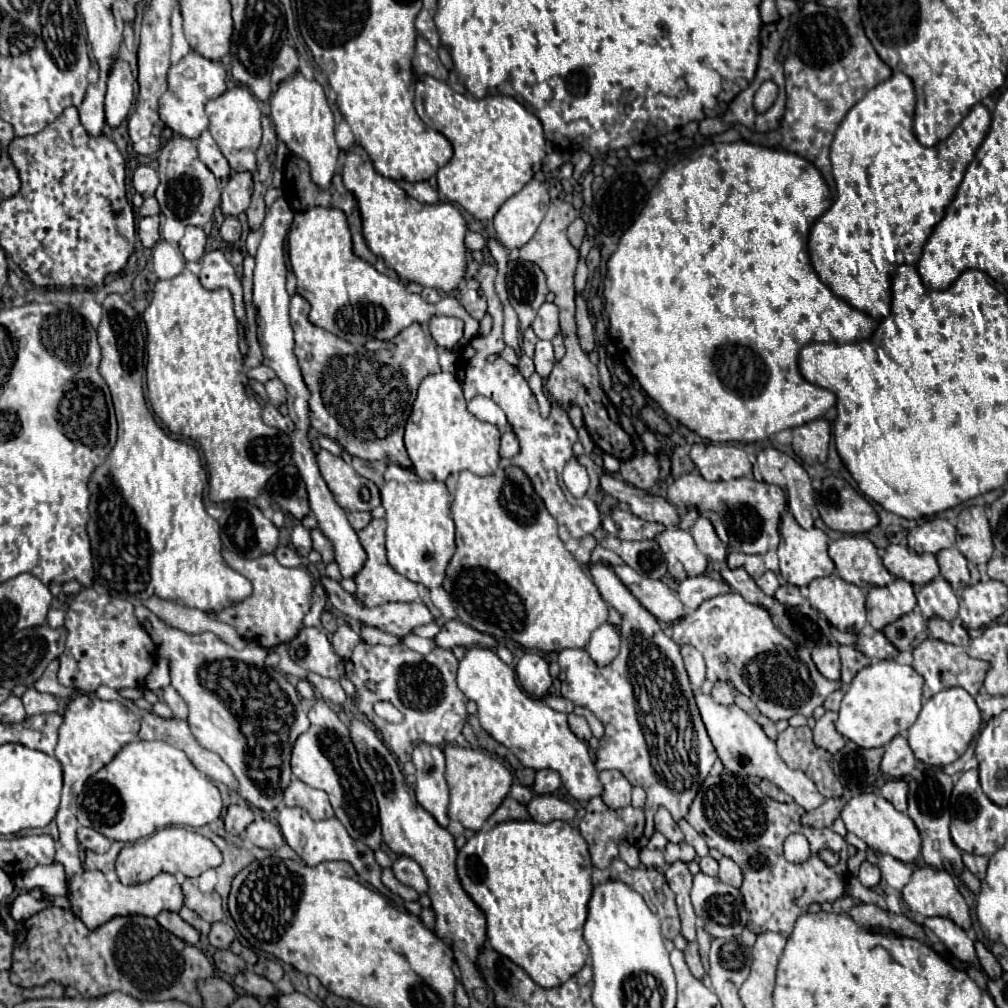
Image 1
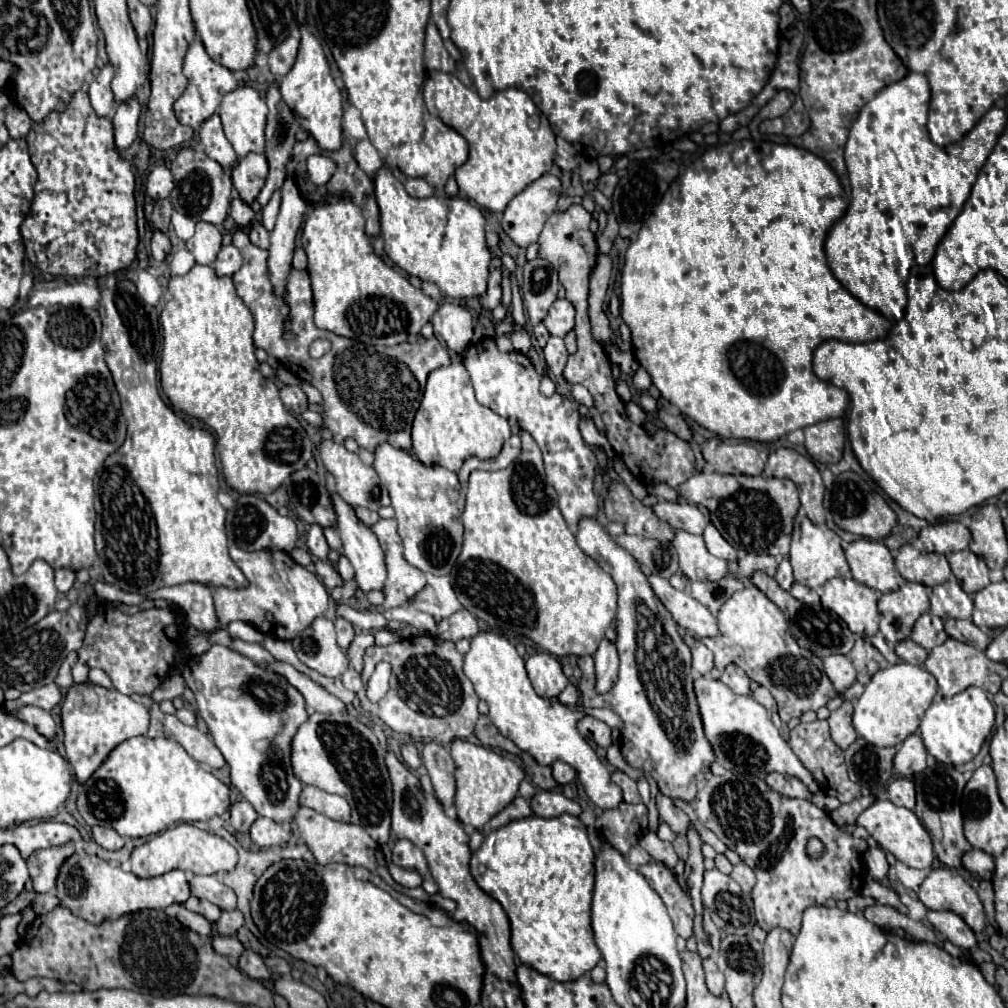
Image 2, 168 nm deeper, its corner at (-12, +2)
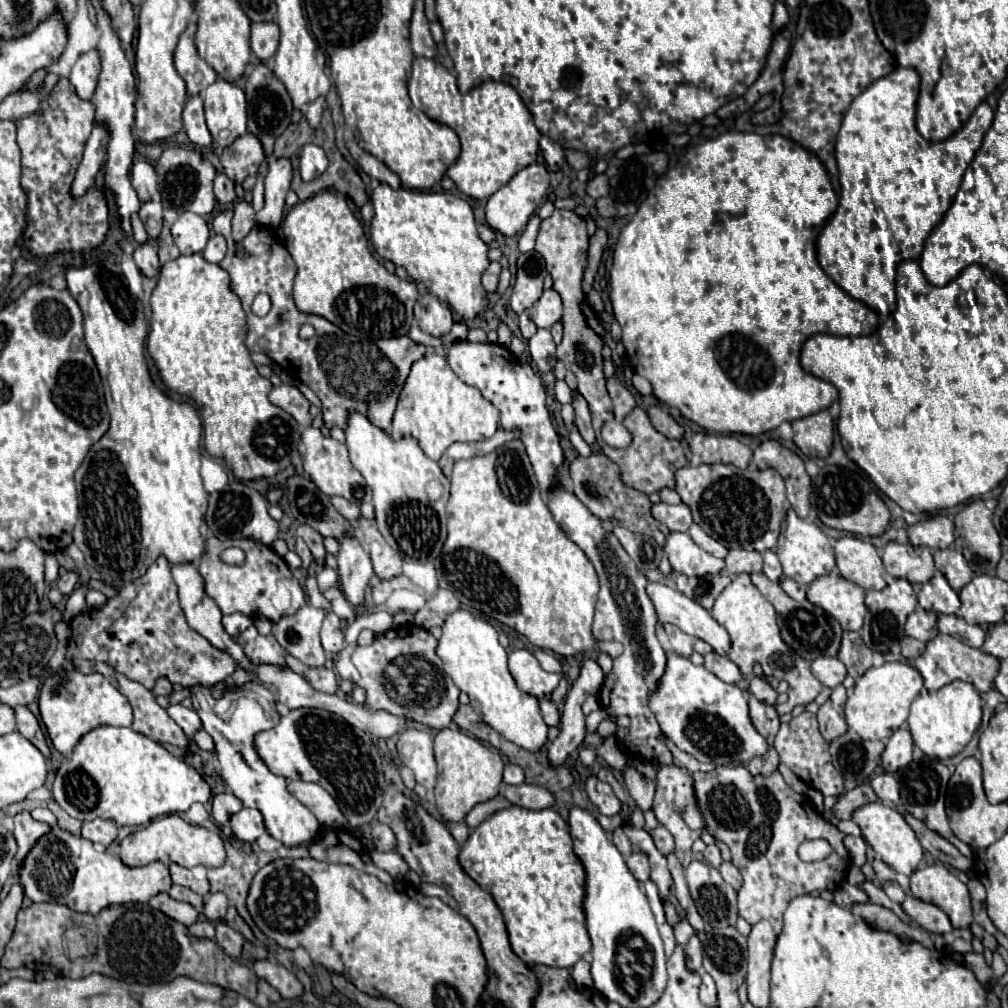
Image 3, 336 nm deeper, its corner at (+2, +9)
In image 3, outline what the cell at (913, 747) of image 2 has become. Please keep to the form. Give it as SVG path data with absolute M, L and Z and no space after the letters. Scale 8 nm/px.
M901 726L893 736L887 740L887 746L881 754L881 766L887 772L897 772L901 766L907 766L911 762L913 754L913 738L907 726Z

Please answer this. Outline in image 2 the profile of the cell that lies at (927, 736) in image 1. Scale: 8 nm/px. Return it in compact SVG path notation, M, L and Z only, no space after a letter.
M967 687L965 691L953 697L937 695L931 707L927 709L919 729L921 729L921 737L927 751L937 761L947 765L963 765L979 753L981 745L991 735L993 723L995 723L995 711L987 699L987 693L979 687Z

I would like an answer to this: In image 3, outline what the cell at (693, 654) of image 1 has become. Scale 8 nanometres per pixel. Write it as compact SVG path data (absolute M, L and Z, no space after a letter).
M665 624L665 632L667 632L667 636L669 636L669 642L671 642L673 652L677 652L677 654L683 656L683 658L689 658L691 652L693 652L693 642L695 642L695 638L689 636L689 634L685 634L685 632L681 632L681 630L679 630L677 626L673 626L673 624Z

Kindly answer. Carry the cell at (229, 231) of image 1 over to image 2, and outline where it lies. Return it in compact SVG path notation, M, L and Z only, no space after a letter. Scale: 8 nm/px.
M235 197L235 199L231 201L231 211L229 211L229 215L231 215L231 217L235 219L235 223L237 223L239 227L243 227L243 229L247 229L247 227L251 225L253 217L255 217L253 209L251 209L245 201L241 201L239 197Z

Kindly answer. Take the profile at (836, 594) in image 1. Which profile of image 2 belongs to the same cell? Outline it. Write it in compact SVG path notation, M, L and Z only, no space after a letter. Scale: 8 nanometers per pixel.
M851 567L849 568L850 572L845 577L835 577L835 579L831 579L831 581L827 581L825 585L821 585L819 589L813 589L814 591L817 591L817 594L820 597L820 602L809 608L814 611L835 611L835 613L841 617L841 621L845 622L847 627L851 629L855 635L871 637L871 635L875 635L875 633L877 633L877 627L879 627L879 611L877 611L877 599L879 599L879 595L877 595L877 591L869 589L867 585L857 583L857 581L853 579Z

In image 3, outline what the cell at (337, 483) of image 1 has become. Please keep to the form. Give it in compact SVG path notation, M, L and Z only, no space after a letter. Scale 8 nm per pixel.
M305 428L303 436L301 436L303 444L305 444L305 456L303 456L303 468L305 472L311 476L311 480L317 484L317 488L327 494L327 496L343 496L349 502L359 504L363 494L365 494L365 480L361 476L359 470L353 468L351 460L349 460L349 452L347 446L327 438L321 434L319 428Z

